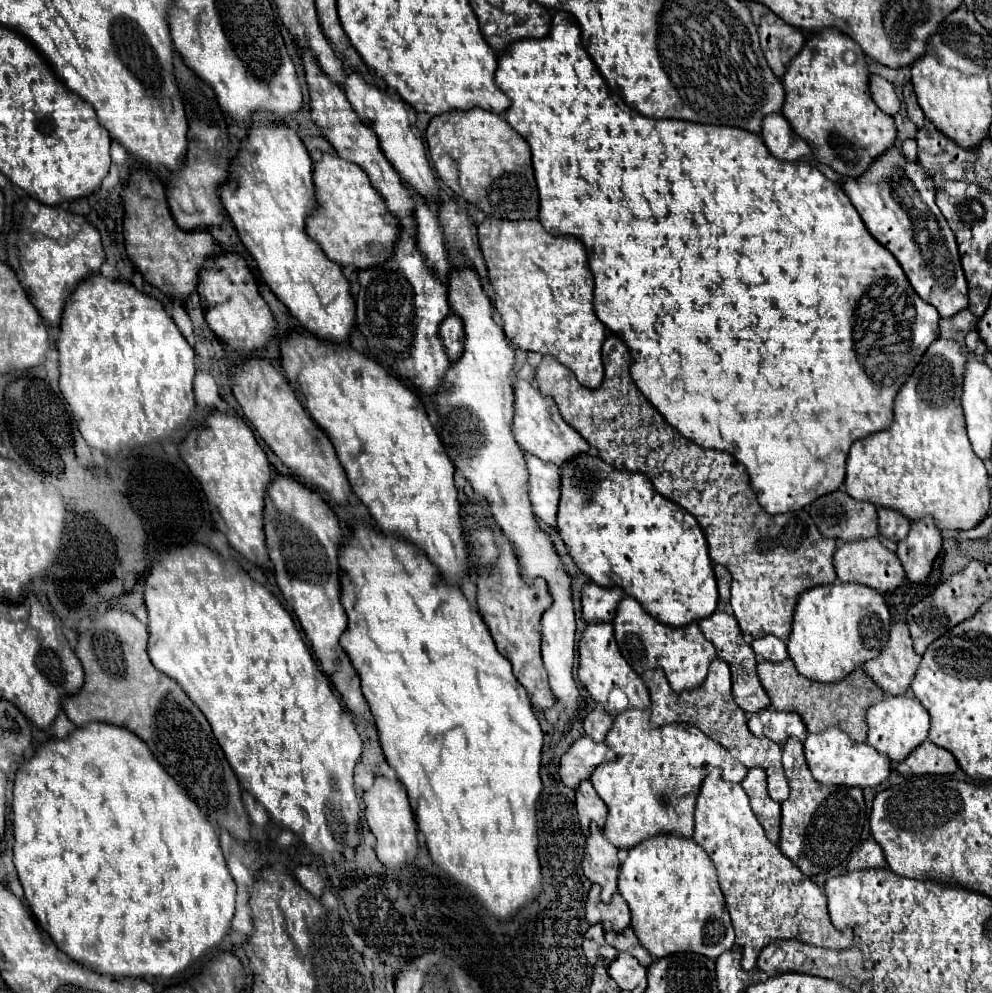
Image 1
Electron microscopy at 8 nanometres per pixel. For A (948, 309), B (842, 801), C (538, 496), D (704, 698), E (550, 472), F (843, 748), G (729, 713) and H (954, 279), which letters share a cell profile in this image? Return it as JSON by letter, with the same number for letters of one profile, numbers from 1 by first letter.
{"A":1,"B":2,"C":3,"D":4,"E":3,"F":5,"G":4,"H":1}

